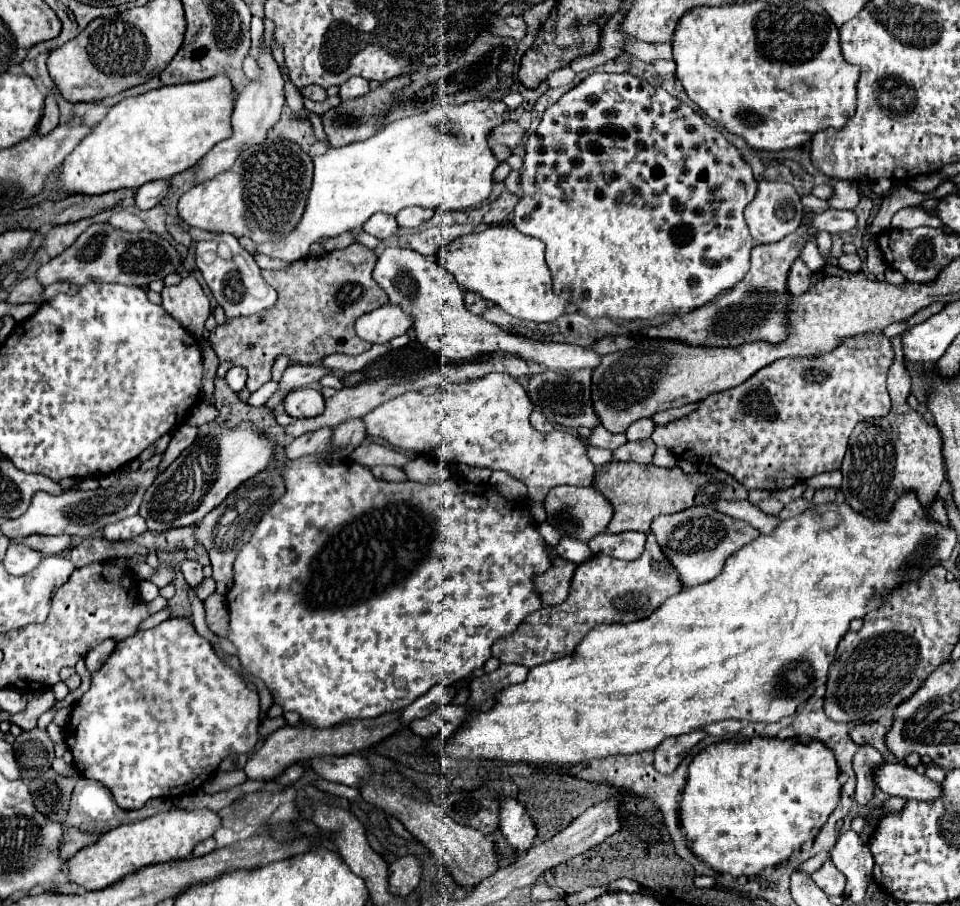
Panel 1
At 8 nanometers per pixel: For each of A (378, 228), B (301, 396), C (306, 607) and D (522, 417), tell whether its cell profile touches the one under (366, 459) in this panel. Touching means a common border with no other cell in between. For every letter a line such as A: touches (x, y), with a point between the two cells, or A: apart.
A: apart
B: apart
C: touches (357, 463)
D: touches (398, 449)

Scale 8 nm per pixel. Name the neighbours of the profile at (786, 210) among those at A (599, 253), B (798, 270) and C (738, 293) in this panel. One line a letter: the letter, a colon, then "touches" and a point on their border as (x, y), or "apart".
A: touches (744, 217)
B: apart
C: touches (781, 238)

